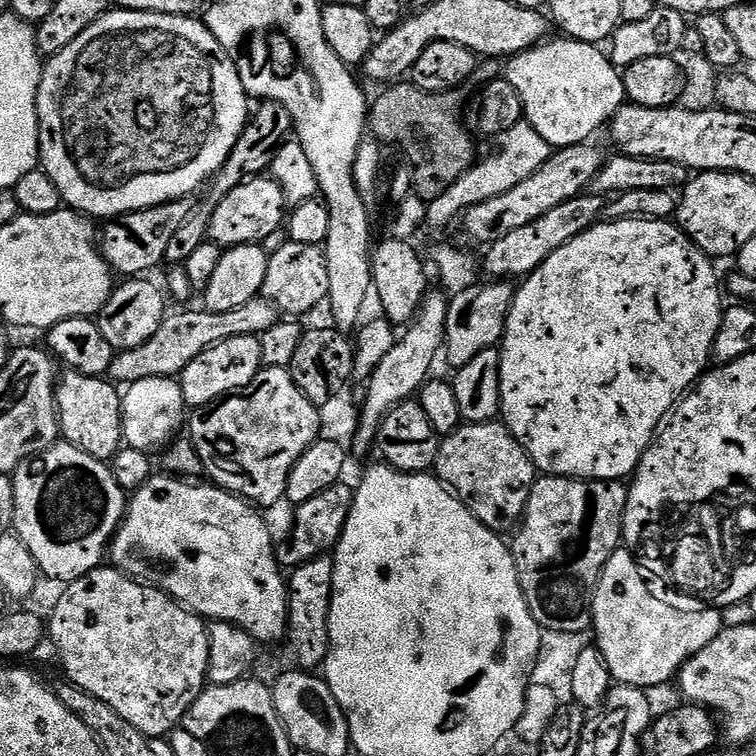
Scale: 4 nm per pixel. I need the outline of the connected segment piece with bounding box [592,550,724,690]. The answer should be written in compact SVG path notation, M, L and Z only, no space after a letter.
M613 552L604 573L596 581L592 597L592 628L596 632L595 647L599 648L613 681L653 690L667 685L691 656L698 654L698 650L721 632L724 618L711 606L701 607L701 612L683 612L656 596L648 596L648 584L640 580L639 566L637 557L631 552Z

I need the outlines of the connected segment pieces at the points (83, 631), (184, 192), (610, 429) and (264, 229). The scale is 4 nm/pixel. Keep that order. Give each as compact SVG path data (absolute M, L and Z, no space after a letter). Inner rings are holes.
M111 566L96 568L90 574L75 580L73 584L67 585L63 591L64 593L57 598L56 605L52 608L52 621L49 619L46 624L47 631L50 633L50 640L52 636L53 642L56 643L56 652L60 655L61 662L64 663L63 675L71 680L76 687L94 694L94 698L102 698L102 702L106 702L106 706L118 710L118 714L122 714L122 718L126 718L126 722L130 722L130 726L134 730L138 730L143 736L149 738L167 737L206 687L208 659L210 658L209 625L195 612L185 608L182 604L177 604L172 597L161 592L159 588L149 586L139 580L133 580L125 572Z
M109 10L100 16L66 50L47 57L40 73L40 85L36 95L36 113L38 114L38 126L40 127L40 163L39 167L54 182L58 188L61 201L73 212L81 213L89 218L115 218L127 212L137 212L153 208L159 204L165 204L171 200L182 200L191 197L192 191L201 184L207 185L211 177L226 162L234 142L242 134L244 125L247 124L250 115L250 97L242 86L242 78L238 78L238 70L232 59L224 52L223 46L210 34L210 30L199 19L192 16L171 16L170 14L158 14L157 12L130 12L127 10ZM192 66L198 68L196 76L200 78L200 84L210 86L210 90L204 88L204 100L200 106L200 118L192 112L192 106L188 104L190 88L192 86Z
M624 219L609 220L607 222L597 222L592 227L585 230L582 234L578 234L572 240L566 242L564 246L558 250L554 250L554 254L550 254L550 258L546 258L546 262L539 264L533 272L529 272L523 277L521 288L515 289L512 305L508 308L508 321L504 323L504 339L500 353L500 416L502 423L506 425L515 440L528 451L529 458L541 473L550 476L570 476L574 480L624 480L631 477L635 473L636 468L640 464L640 459L644 457L645 450L652 443L657 435L658 429L665 423L666 417L680 403L682 397L695 385L696 381L704 375L710 364L712 355L712 347L714 346L714 334L718 334L718 326L720 325L720 317L722 315L722 303L720 304L720 292L722 296L722 280L716 277L716 268L713 261L707 254L700 249L694 241L683 232L671 219Z
M248 178L239 184L214 210L208 223L207 239L221 250L236 248L239 244L260 244L276 231L281 231L286 220L286 201L279 185L272 178Z

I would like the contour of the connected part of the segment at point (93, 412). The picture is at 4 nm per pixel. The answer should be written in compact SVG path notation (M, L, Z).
M71 370L65 371L56 385L56 411L60 421L60 436L96 460L111 461L125 443L121 395L121 389L107 379L83 376Z

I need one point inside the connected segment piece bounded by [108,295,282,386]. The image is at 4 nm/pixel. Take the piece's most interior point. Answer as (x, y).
(183, 336)

